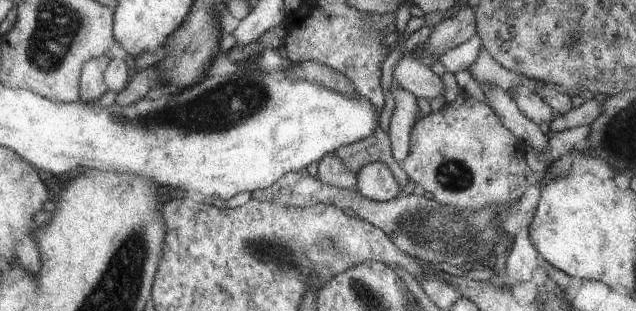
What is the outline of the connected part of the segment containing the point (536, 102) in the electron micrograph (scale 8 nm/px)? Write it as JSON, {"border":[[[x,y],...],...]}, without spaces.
{"border":[[[518,84],[511,91],[511,98],[517,104],[519,111],[532,121],[535,125],[539,125],[542,121],[549,123],[554,117],[555,113],[540,97],[537,97],[535,91],[530,90],[526,86]]]}

